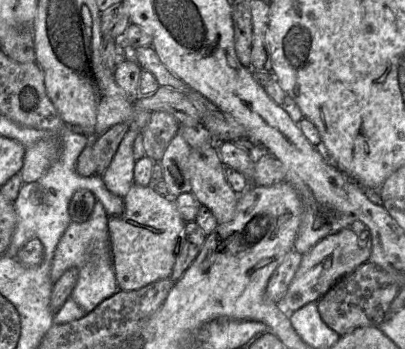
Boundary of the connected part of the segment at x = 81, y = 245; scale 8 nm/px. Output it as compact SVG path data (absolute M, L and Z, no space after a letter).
M96 201L89 218L82 222L70 222L60 238L52 259L50 278L55 284L69 269L78 271L77 282L70 297L82 308L85 314L94 310L103 300L119 291L111 259L108 215L101 202Z

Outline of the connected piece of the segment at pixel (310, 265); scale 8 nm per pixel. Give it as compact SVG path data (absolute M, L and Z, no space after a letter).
M354 223L321 239L302 255L300 265L284 297L277 303L281 312L290 317L307 303L317 302L339 279L369 261L371 247L371 233L362 223Z

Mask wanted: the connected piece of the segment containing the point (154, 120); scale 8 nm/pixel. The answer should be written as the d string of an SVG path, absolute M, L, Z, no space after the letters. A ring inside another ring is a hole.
M152 112L148 124L142 130L145 155L155 163L160 162L181 124L167 112Z

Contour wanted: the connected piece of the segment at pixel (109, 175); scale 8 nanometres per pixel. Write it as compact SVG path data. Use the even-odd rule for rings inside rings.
M131 127L123 137L110 165L102 174L107 189L124 198L134 184L136 160L133 155L134 141L139 131Z

